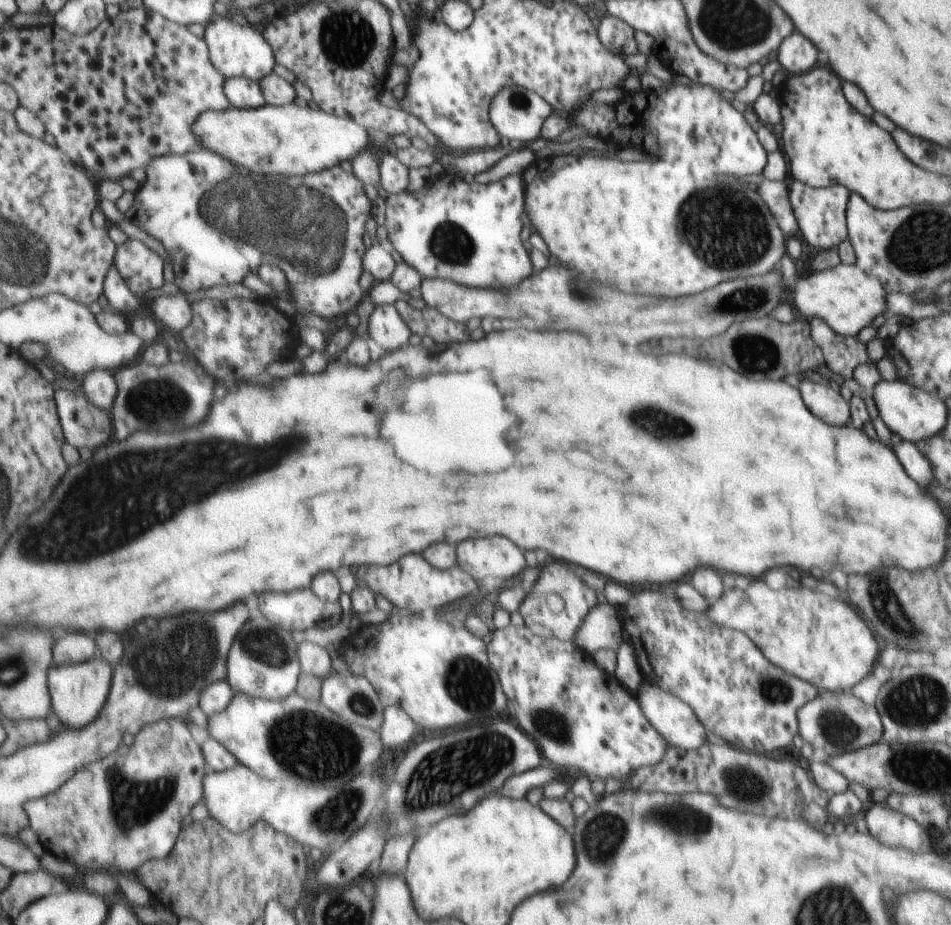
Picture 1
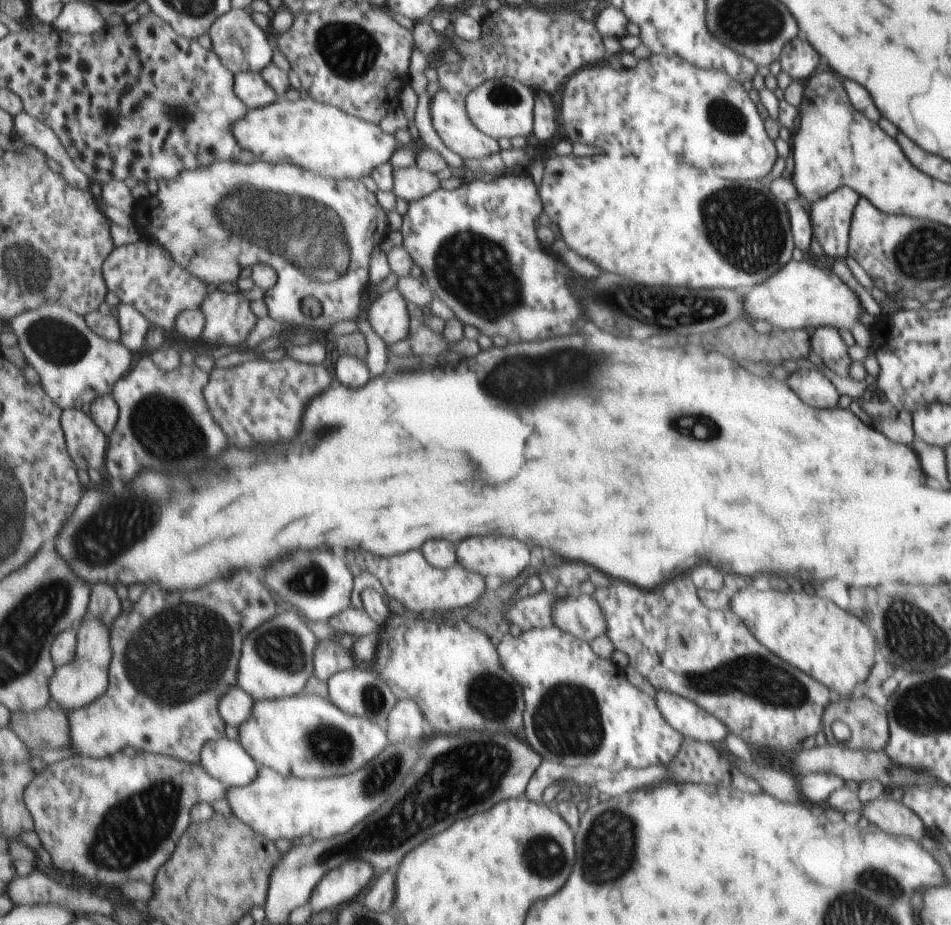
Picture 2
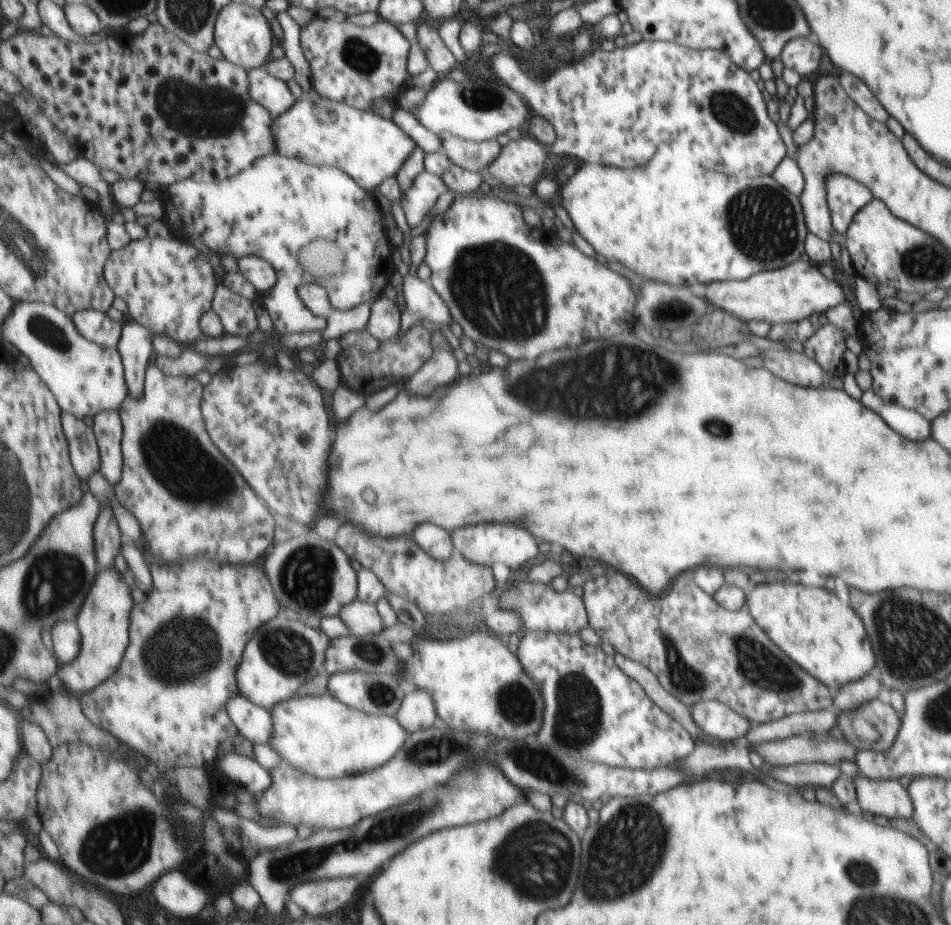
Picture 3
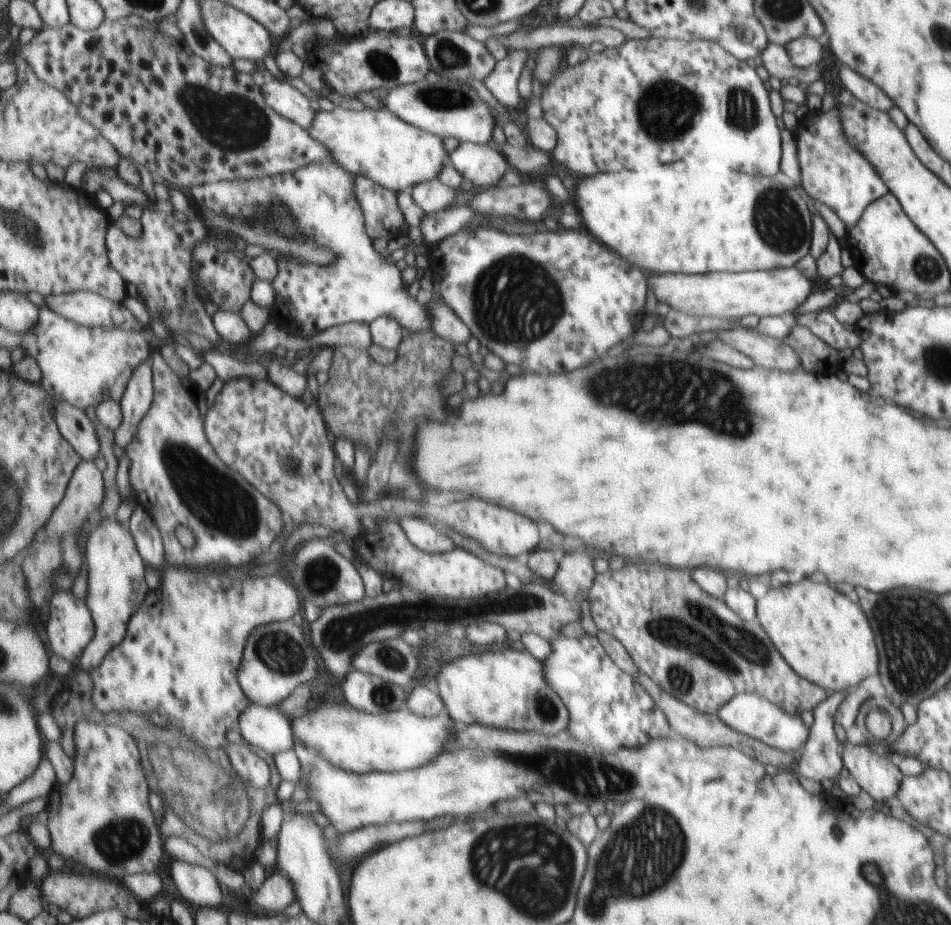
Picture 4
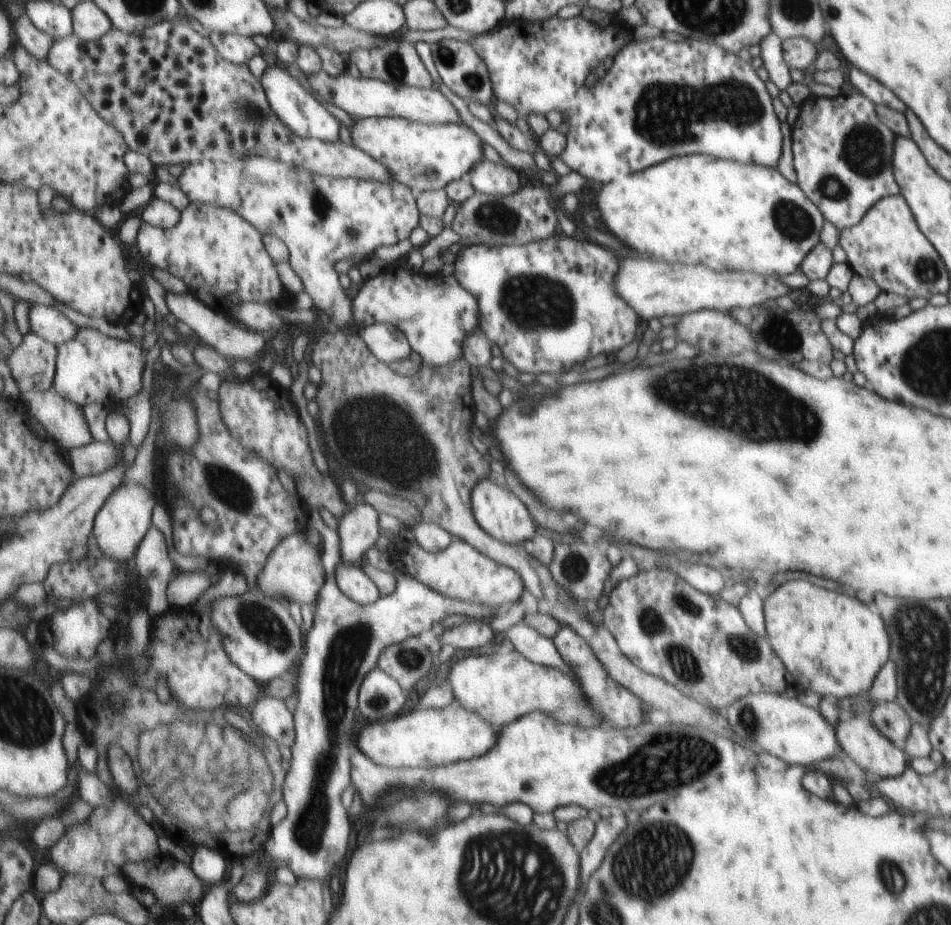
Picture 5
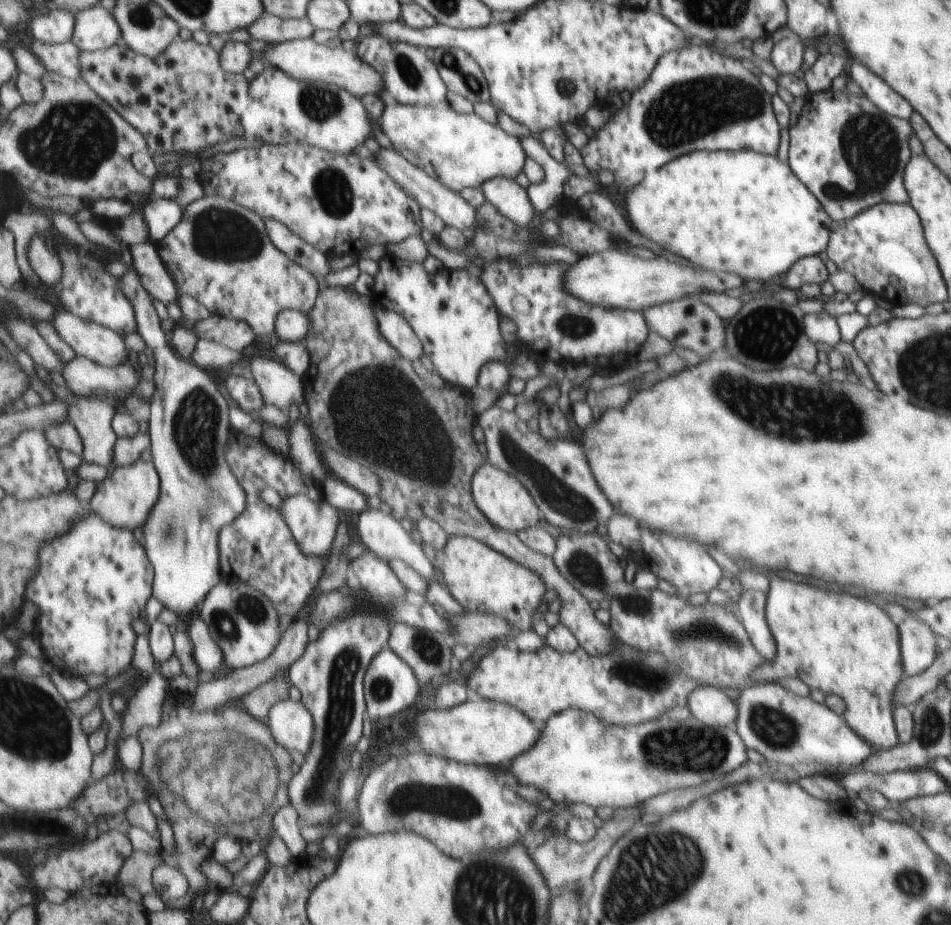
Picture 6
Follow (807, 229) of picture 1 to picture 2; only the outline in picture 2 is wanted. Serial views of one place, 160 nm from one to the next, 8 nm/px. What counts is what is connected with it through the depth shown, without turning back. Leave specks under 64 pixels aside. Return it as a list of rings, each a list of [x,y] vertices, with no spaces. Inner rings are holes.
[[[836,188],[830,191],[827,196],[815,202],[814,206],[809,207],[808,217],[812,238],[819,244],[822,254],[829,258],[844,258],[848,247],[848,230],[853,207],[860,196],[851,188]]]

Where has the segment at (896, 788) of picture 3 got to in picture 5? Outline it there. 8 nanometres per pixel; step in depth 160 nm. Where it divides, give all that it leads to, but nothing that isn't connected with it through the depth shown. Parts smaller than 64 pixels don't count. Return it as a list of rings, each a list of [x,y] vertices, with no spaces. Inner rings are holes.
[[[859,716],[857,718],[843,717],[835,726],[836,739],[841,749],[851,760],[855,762],[865,771],[869,778],[875,777],[889,778],[899,776],[905,770],[906,764],[904,752],[893,744],[890,740],[882,735],[874,727],[873,721],[867,716]]]

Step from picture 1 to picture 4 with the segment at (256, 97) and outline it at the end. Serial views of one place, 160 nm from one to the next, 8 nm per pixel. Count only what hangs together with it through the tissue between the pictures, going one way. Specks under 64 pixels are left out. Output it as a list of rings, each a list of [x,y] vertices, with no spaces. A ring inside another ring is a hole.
[[[274,78],[266,79],[261,90],[266,104],[271,105],[279,114],[300,124],[304,129],[308,130],[312,125],[316,111],[311,108],[309,100],[301,90]]]

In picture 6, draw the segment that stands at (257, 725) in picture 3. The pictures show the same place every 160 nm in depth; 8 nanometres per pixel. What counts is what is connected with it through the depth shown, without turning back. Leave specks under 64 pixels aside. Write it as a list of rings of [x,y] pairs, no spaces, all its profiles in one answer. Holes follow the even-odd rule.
[[[287,699],[276,702],[276,705],[270,708],[266,722],[281,749],[296,750],[303,756],[310,749],[314,737],[314,718],[301,700]]]

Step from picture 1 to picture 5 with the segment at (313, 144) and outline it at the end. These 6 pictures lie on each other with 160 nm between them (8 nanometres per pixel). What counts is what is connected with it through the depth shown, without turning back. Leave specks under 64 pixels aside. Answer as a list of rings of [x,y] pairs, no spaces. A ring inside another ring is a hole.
[[[363,117],[355,122],[351,142],[386,165],[395,181],[408,186],[415,195],[447,188],[454,180],[470,174],[483,162],[481,138],[465,123],[428,125],[399,117]]]

